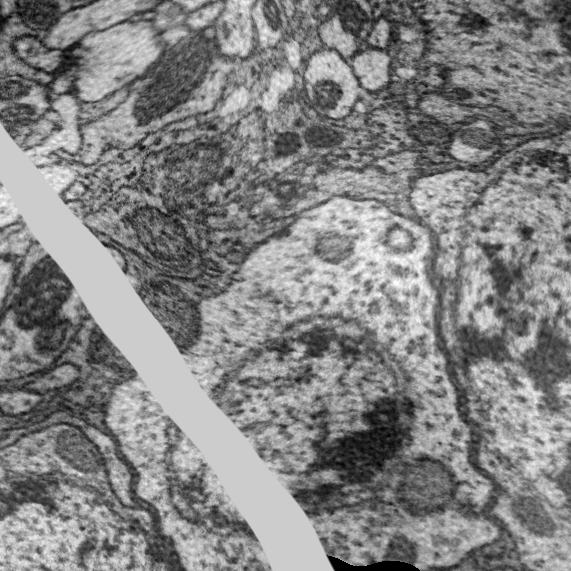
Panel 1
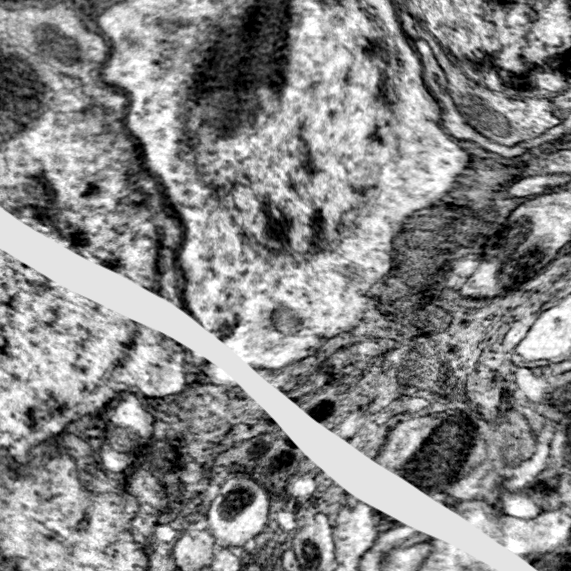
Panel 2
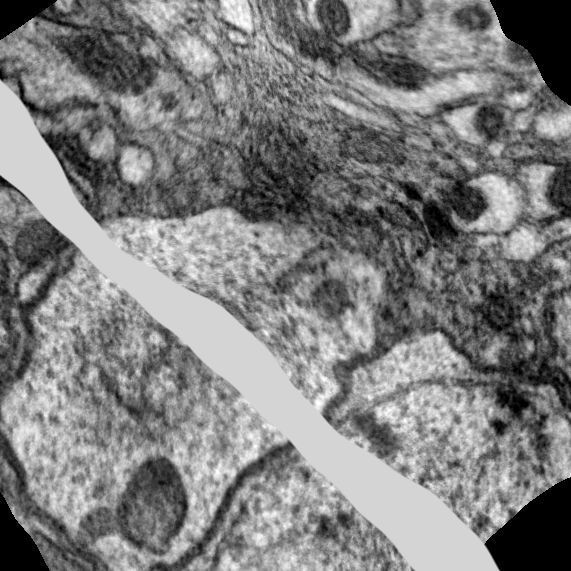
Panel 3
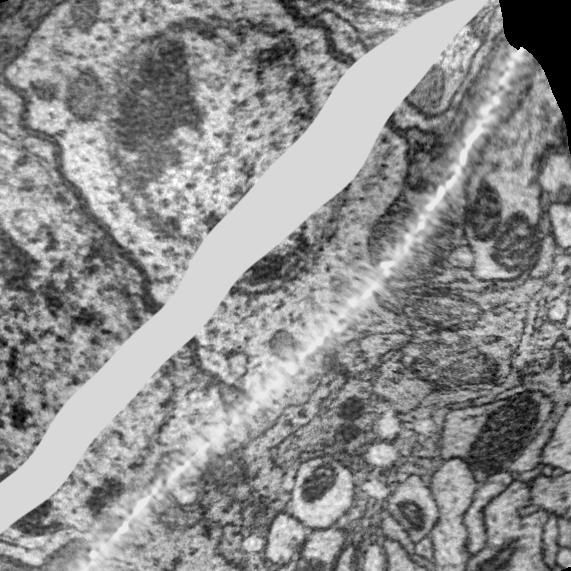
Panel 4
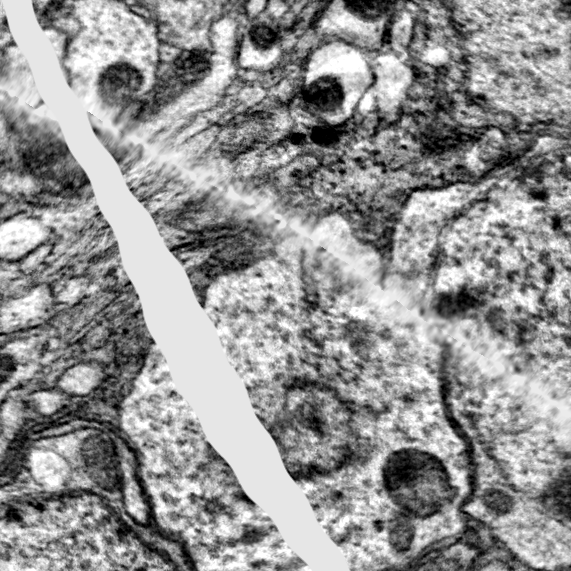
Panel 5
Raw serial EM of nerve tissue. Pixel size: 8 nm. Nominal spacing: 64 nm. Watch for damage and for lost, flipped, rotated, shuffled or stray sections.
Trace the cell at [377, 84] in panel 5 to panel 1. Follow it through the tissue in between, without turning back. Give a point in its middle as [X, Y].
[371, 69]

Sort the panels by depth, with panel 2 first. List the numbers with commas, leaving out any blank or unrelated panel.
2, 4, 1, 3, 5

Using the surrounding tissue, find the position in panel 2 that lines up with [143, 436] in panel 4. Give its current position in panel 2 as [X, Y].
[100, 366]

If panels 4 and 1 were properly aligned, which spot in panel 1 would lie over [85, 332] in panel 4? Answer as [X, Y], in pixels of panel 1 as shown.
[508, 255]

